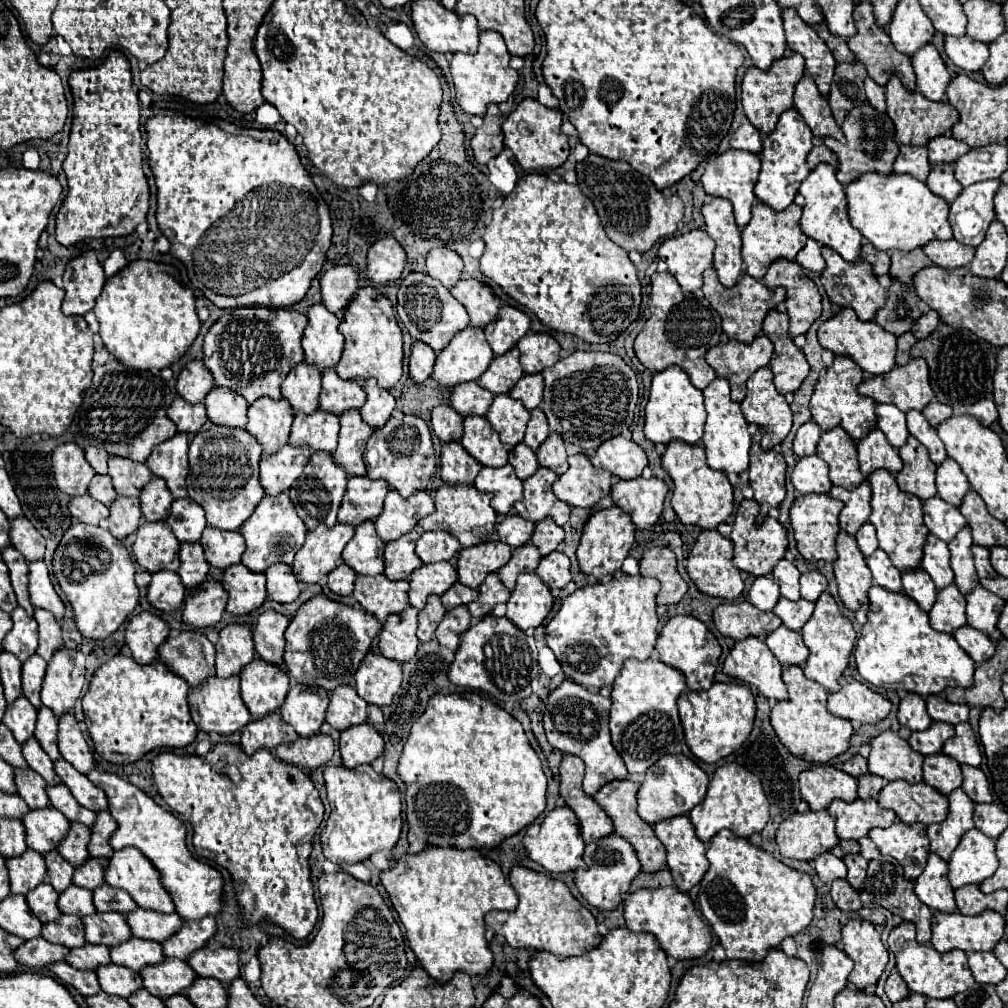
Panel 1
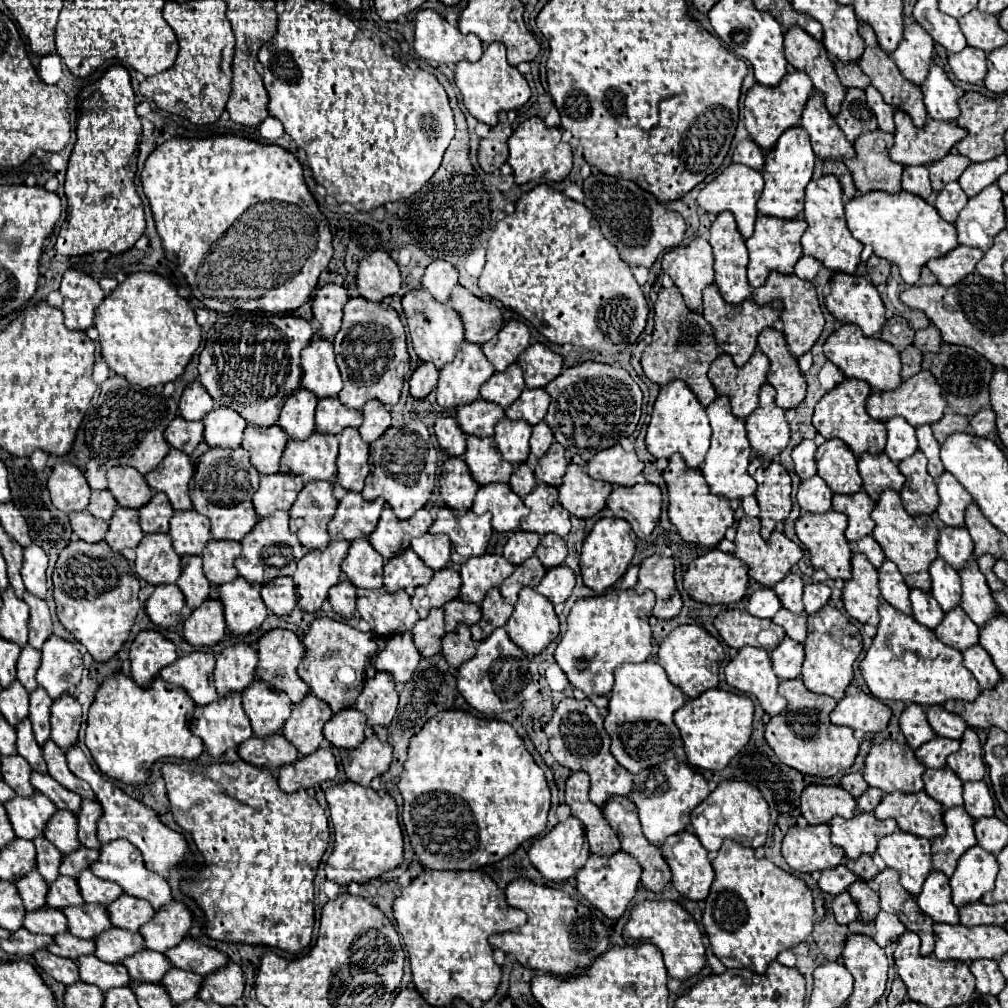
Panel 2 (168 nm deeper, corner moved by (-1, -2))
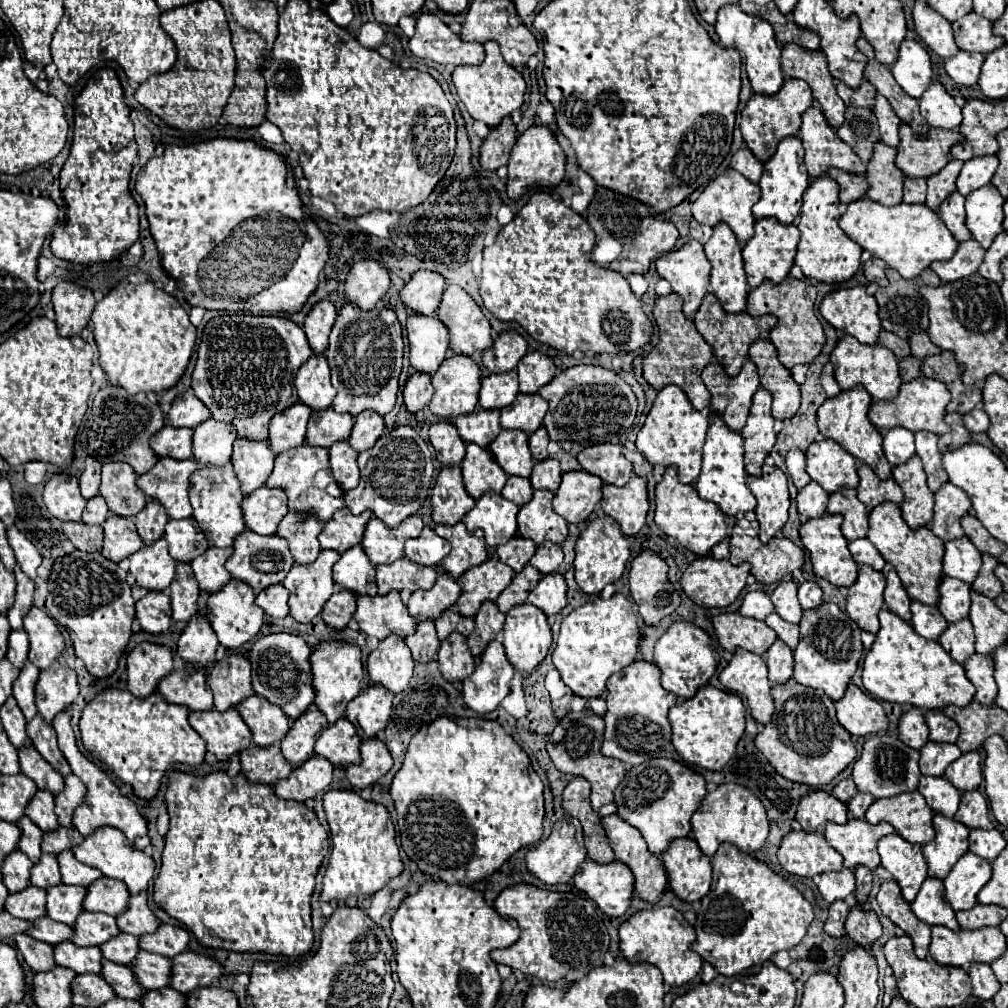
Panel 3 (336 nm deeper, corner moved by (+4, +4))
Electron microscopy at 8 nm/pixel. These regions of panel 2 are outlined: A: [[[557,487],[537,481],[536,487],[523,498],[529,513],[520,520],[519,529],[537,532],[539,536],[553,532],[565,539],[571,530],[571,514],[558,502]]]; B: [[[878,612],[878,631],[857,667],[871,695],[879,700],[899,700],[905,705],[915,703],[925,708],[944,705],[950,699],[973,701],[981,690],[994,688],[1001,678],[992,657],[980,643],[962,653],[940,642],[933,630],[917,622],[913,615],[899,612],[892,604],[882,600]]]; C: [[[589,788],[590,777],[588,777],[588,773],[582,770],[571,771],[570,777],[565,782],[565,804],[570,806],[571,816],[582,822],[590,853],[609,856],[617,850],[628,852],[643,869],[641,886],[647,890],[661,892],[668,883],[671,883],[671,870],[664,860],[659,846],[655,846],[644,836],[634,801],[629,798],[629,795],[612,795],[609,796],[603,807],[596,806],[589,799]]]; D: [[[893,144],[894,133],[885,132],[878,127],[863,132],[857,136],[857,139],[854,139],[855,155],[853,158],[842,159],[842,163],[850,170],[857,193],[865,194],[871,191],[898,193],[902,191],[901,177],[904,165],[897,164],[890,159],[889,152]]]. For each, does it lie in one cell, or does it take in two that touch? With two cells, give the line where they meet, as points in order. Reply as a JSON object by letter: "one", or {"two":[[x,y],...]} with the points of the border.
{"A":"one","B":{"two":[[963,653],[963,665],[982,689]]},"C":{"two":[[602,807],[603,817],[614,830],[621,849]]},"D":"one"}

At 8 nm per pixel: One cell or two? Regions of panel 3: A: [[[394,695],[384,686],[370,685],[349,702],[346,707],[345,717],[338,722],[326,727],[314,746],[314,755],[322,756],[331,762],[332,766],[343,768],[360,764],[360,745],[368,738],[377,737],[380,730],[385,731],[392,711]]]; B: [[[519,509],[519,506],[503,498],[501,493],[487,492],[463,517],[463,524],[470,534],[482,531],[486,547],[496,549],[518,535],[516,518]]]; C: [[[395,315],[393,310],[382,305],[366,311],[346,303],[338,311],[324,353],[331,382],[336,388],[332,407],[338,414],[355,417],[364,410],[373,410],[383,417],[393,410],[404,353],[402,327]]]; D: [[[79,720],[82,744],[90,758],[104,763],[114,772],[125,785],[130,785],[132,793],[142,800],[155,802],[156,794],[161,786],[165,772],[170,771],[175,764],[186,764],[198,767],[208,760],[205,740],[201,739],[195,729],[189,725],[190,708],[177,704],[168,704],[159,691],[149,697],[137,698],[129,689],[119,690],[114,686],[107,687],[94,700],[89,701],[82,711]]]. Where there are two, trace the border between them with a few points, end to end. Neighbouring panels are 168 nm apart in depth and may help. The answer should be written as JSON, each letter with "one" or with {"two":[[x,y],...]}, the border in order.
{"A":{"two":[[346,716],[346,719],[355,728],[356,734],[361,741]]},"B":"one","C":"one","D":"one"}

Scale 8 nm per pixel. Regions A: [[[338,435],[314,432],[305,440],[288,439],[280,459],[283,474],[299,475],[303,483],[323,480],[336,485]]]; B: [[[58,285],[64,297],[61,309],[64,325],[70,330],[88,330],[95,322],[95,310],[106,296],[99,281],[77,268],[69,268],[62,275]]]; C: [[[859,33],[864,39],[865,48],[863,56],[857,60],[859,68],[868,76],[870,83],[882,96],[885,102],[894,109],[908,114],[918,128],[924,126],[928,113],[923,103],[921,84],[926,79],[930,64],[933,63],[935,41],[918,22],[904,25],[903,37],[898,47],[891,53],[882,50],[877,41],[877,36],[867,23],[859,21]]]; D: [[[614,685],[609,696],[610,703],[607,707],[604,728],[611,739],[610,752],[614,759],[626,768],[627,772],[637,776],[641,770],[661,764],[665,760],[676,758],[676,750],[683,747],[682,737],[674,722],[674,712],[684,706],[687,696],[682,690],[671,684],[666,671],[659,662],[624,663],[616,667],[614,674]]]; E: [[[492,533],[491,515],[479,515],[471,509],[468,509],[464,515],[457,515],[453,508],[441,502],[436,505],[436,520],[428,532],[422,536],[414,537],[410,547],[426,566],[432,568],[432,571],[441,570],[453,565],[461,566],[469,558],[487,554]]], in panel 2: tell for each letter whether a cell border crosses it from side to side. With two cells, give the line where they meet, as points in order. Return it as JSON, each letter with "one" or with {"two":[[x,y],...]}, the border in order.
{"A":"one","B":"one","C":{"two":[[891,53],[890,57],[898,70],[910,82],[920,85]]},"D":"one","E":{"two":[[428,532],[441,533],[447,537],[451,543],[450,561],[453,564]]}}

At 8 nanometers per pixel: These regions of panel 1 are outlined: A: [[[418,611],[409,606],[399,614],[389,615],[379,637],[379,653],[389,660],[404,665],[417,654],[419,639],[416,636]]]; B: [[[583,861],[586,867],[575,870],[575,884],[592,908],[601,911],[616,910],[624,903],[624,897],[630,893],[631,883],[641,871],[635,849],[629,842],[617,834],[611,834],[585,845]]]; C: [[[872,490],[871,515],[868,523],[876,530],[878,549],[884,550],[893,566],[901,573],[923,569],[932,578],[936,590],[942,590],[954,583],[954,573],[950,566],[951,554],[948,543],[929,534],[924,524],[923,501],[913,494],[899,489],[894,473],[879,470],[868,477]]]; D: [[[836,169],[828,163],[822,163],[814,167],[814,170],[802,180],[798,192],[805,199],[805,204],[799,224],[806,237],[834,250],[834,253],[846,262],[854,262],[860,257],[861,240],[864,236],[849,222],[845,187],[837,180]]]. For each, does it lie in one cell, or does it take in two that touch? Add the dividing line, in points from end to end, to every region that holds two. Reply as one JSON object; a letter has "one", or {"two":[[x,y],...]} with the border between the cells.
{"A":"one","B":"one","C":{"two":[[929,534],[923,546],[923,554],[919,564],[920,568]]},"D":"one"}

